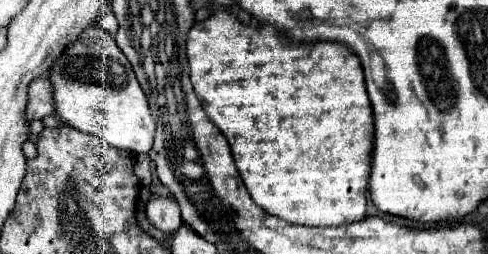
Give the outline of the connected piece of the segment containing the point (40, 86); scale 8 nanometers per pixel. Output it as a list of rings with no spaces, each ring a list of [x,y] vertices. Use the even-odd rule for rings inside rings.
[[[38,78],[34,82],[30,82],[28,88],[28,104],[26,104],[26,122],[32,120],[42,120],[44,116],[50,116],[54,112],[52,106],[52,88],[48,78]]]

